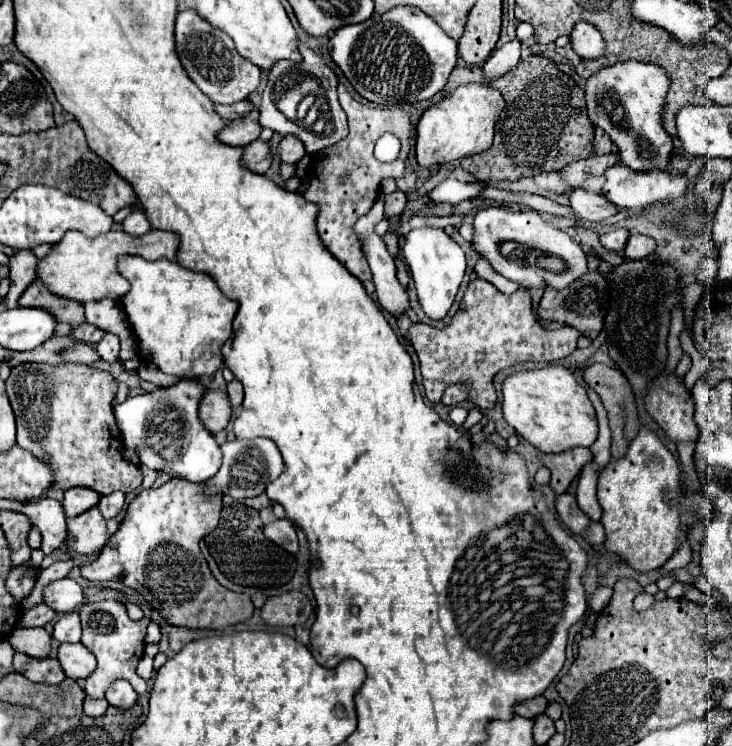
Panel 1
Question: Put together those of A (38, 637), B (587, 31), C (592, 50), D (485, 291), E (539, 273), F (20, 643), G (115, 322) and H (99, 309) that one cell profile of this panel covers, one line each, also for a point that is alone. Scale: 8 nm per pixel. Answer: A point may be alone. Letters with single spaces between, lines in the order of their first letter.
A F
B C
D
E
G H

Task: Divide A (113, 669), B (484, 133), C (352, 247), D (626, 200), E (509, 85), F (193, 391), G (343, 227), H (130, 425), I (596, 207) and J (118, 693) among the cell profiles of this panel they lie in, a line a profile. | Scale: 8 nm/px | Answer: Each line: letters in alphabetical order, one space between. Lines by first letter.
A
B
C G
D
E
F H
I
J

